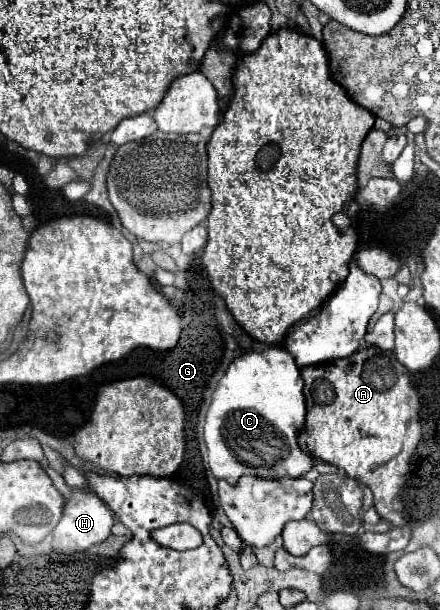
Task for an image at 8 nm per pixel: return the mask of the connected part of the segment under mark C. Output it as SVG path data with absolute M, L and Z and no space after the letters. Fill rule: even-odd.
M282 347L252 351L230 363L214 391L204 425L208 463L216 479L226 479L228 483L238 483L242 475L296 479L312 469L312 455L304 453L296 441L298 431L304 429L306 415L302 387L300 369Z

